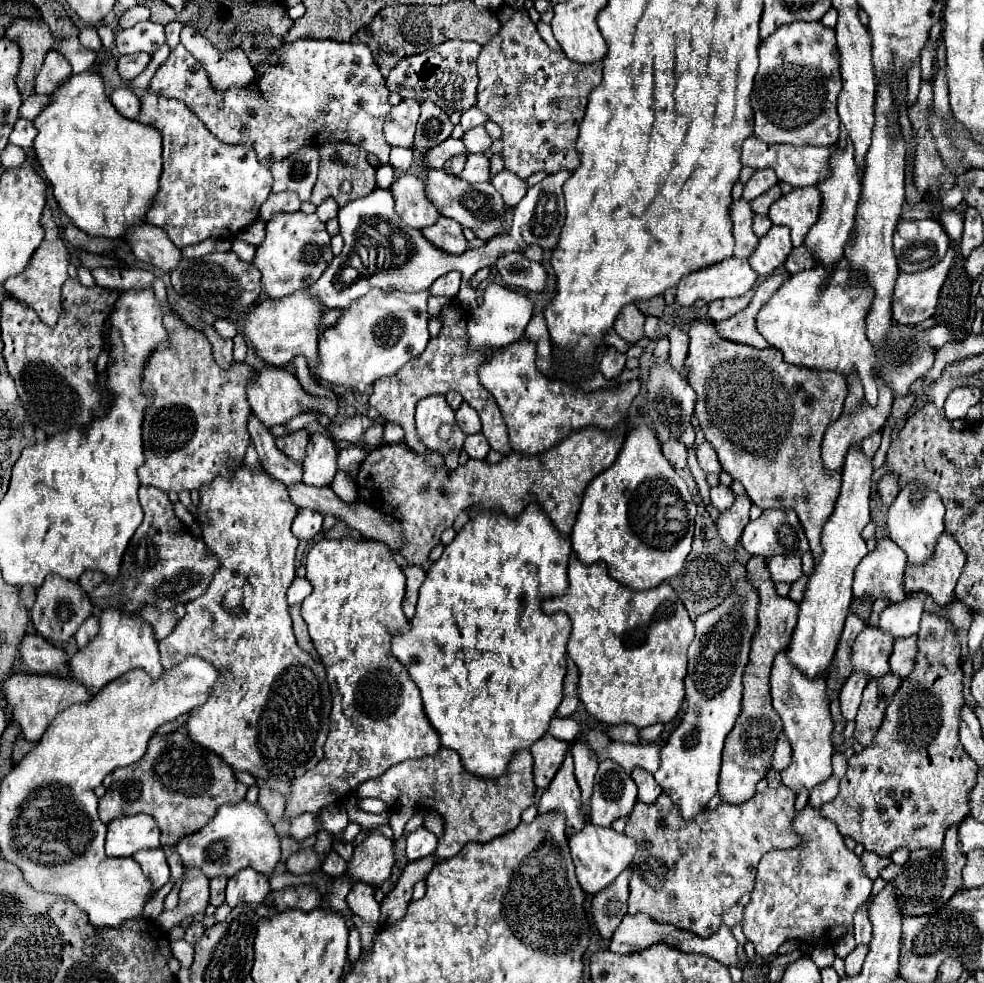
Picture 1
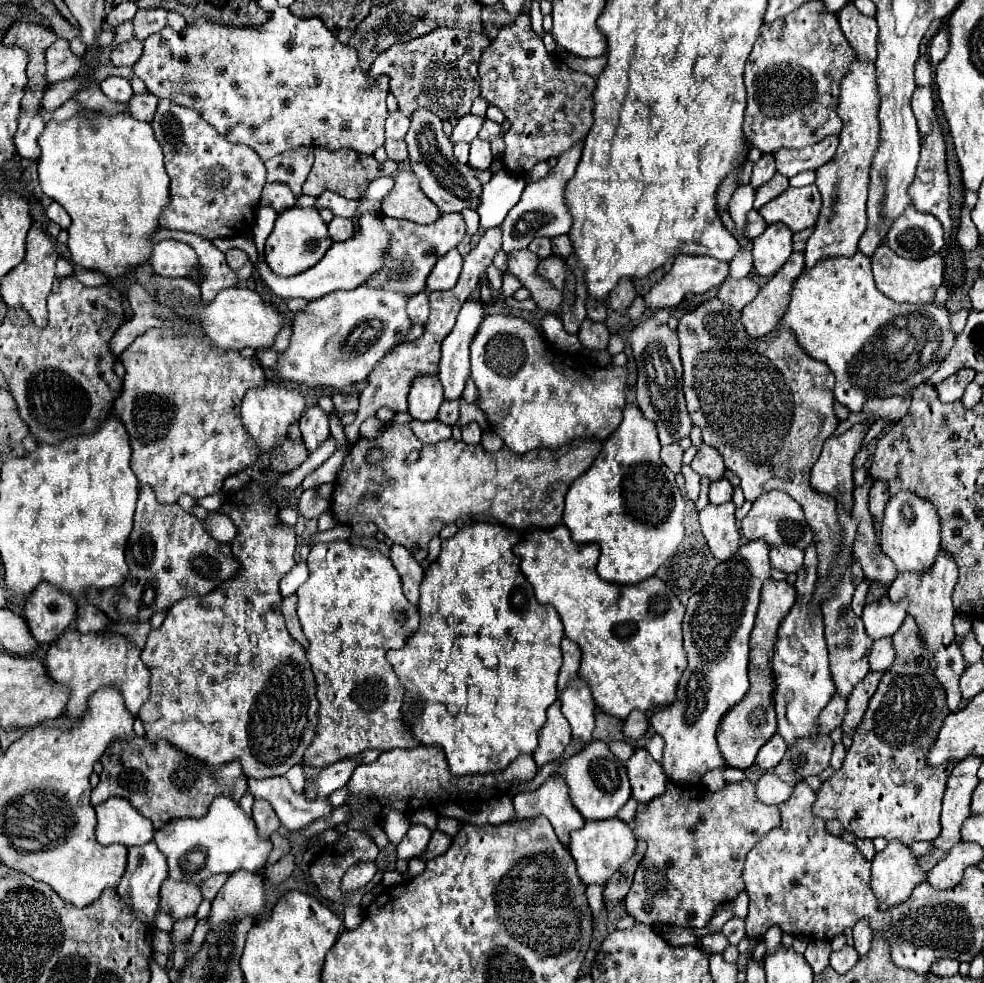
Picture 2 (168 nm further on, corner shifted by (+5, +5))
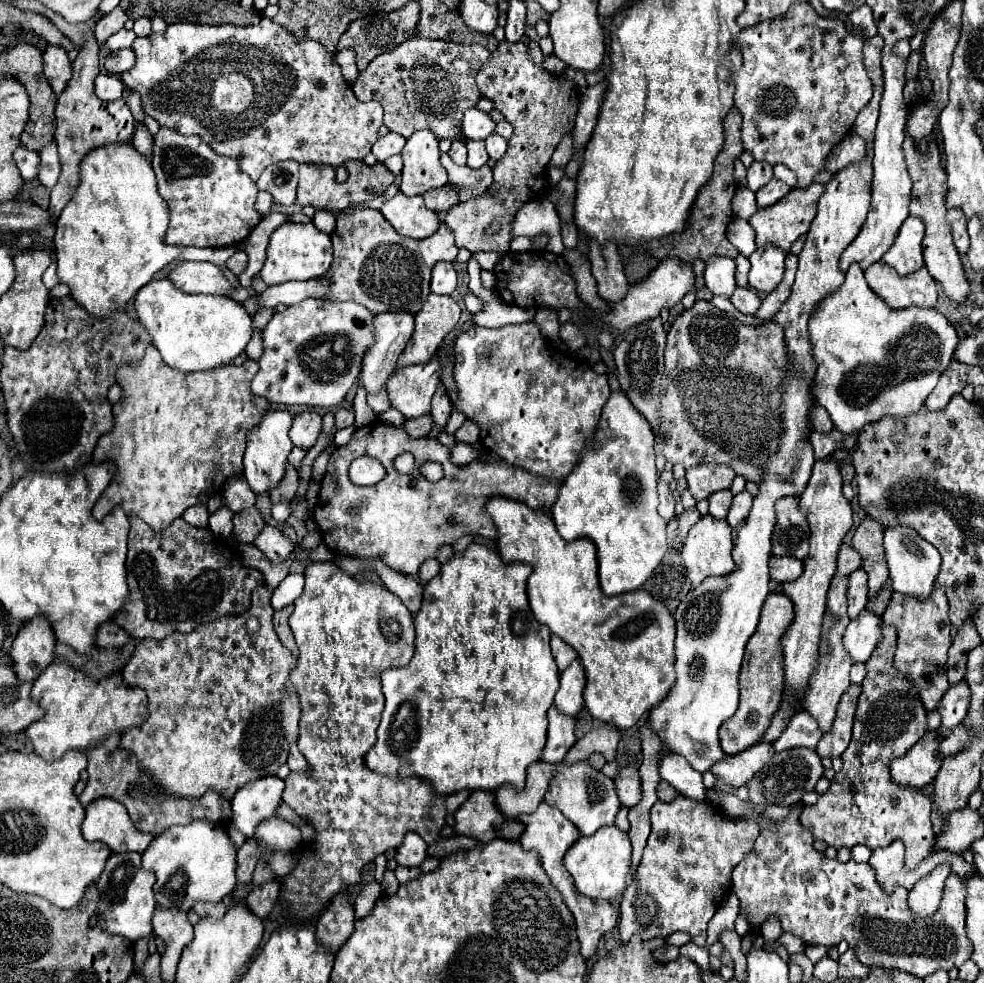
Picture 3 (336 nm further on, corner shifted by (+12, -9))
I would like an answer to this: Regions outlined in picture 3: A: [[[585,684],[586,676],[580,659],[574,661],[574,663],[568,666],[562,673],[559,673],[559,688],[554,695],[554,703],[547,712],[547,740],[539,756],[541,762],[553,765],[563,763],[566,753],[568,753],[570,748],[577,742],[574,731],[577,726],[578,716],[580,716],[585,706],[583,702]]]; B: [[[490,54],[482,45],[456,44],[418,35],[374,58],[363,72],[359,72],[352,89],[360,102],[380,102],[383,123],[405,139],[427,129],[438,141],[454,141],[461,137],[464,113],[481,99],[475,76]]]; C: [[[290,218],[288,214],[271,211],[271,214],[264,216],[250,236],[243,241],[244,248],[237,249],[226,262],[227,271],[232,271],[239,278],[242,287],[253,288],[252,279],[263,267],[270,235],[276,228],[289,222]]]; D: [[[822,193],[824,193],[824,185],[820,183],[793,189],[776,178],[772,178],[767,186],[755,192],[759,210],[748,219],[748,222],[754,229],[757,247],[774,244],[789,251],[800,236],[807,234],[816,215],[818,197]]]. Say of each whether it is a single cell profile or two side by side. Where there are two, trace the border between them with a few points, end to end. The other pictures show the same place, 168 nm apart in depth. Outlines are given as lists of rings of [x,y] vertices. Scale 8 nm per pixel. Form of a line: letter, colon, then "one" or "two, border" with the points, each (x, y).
A: two, border (552, 705), (565, 716), (571, 717), (576, 721)
B: one
C: two, border (242, 249), (247, 256), (247, 262), (243, 270), (236, 276)
D: two, border (793, 189), (774, 204), (759, 209)

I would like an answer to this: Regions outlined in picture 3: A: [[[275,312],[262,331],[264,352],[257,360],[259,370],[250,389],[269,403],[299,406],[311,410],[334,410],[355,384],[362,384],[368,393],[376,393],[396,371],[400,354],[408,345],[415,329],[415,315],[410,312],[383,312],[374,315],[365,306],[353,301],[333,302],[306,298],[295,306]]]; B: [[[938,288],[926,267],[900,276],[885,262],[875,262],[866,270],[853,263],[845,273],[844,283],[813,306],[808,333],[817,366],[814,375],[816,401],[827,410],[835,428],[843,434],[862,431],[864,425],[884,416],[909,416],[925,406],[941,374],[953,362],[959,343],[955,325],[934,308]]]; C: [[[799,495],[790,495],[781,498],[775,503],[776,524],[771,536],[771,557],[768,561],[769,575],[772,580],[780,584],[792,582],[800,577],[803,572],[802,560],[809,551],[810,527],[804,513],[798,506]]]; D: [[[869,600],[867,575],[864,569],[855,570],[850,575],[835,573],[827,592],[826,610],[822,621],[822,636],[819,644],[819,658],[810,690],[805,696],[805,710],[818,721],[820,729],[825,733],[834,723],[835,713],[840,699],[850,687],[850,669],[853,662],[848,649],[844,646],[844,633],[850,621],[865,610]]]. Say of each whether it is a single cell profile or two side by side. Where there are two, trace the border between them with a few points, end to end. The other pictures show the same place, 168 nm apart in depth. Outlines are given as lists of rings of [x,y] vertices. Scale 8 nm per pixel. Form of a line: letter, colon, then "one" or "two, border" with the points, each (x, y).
A: two, border (375, 315), (374, 340), (363, 355), (362, 368), (359, 372), (359, 383)
B: two, border (865, 270), (863, 272), (865, 282), (889, 308), (897, 309), (910, 306), (933, 307)
C: two, border (771, 556), (791, 555), (801, 560)
D: two, border (849, 575), (846, 613), (850, 620)

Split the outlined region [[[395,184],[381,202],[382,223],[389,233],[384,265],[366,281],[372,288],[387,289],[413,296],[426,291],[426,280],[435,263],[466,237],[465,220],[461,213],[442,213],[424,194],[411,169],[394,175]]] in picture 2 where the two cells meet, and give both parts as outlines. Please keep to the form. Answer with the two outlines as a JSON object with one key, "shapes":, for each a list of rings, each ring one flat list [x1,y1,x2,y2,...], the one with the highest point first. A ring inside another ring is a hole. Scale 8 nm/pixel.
{"shapes":[[[411,169,398,171,394,179,393,189,381,202,382,215,422,225,433,224,441,217,442,212,424,194]],[[458,212,441,213,441,217,429,225,382,215,383,226,389,233,388,247,382,269,371,275,366,281,367,286,410,296,426,291,427,277,437,260,445,256,449,250,456,248,466,237,465,220,461,215]]]}

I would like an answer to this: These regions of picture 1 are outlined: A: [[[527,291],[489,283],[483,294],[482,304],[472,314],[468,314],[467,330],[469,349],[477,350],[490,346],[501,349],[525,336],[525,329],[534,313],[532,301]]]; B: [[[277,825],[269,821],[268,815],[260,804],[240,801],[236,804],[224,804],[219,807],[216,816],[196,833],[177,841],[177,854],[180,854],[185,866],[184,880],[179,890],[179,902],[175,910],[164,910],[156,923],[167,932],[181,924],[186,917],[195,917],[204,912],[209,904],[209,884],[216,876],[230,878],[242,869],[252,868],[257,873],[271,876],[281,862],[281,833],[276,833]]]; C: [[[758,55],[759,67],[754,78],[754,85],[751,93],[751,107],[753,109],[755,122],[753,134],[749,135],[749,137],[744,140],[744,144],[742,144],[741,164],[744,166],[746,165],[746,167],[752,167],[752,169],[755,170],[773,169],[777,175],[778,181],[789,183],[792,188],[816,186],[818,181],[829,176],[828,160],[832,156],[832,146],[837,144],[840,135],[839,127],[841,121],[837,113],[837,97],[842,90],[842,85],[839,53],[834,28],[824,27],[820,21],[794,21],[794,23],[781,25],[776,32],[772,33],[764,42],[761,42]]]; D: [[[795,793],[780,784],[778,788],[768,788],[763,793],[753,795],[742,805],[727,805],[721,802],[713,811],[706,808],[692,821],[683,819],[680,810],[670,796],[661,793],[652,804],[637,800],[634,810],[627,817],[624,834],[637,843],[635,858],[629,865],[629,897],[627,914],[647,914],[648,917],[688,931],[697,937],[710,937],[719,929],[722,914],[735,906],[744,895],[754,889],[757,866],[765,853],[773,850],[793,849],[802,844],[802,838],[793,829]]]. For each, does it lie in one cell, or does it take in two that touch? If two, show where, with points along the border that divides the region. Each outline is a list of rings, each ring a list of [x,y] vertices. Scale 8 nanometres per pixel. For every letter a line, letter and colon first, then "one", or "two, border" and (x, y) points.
A: one
B: two, border (185, 868), (197, 867), (210, 880)
C: two, border (753, 135), (769, 143), (831, 146)
D: one

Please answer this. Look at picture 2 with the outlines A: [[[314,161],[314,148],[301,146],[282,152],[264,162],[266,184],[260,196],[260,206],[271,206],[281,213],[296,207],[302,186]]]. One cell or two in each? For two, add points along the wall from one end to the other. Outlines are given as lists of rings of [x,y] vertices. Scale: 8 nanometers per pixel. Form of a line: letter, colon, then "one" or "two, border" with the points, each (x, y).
A: two, border (266, 183), (284, 183), (295, 197)

